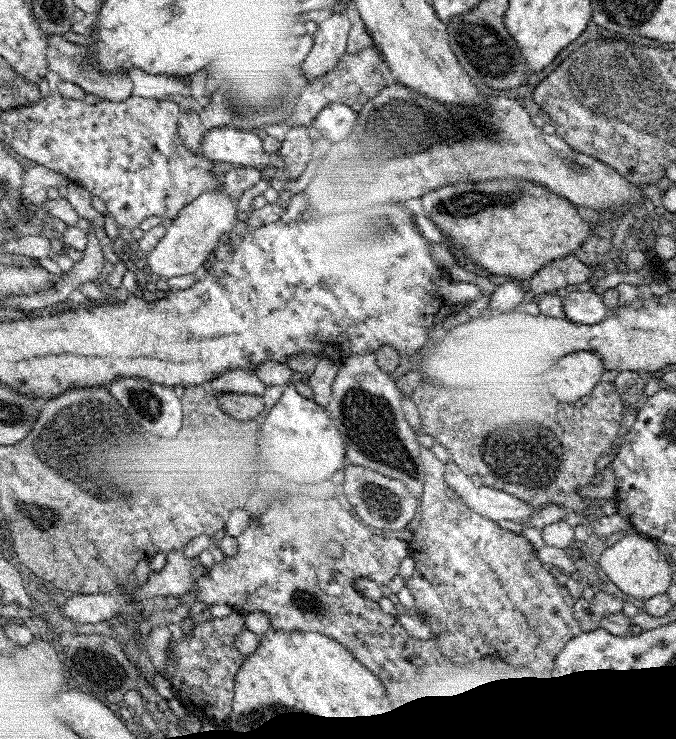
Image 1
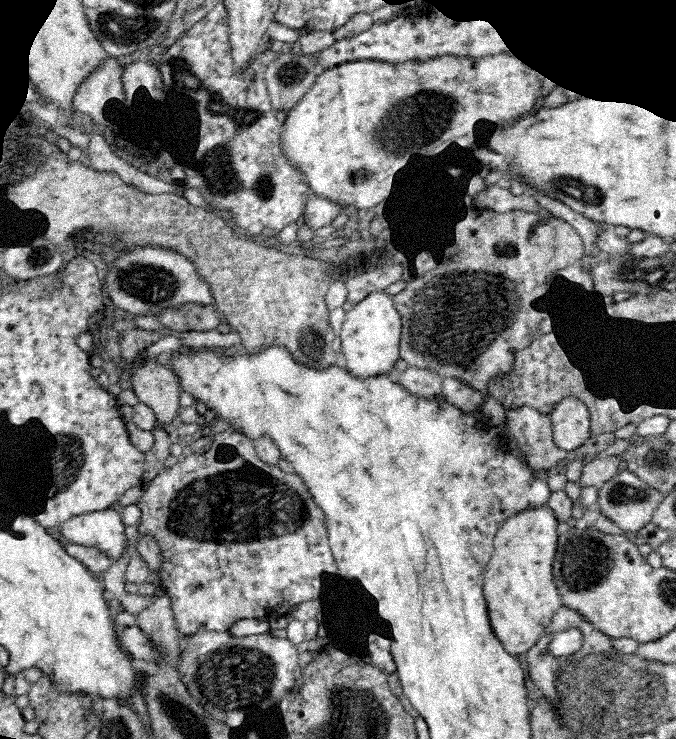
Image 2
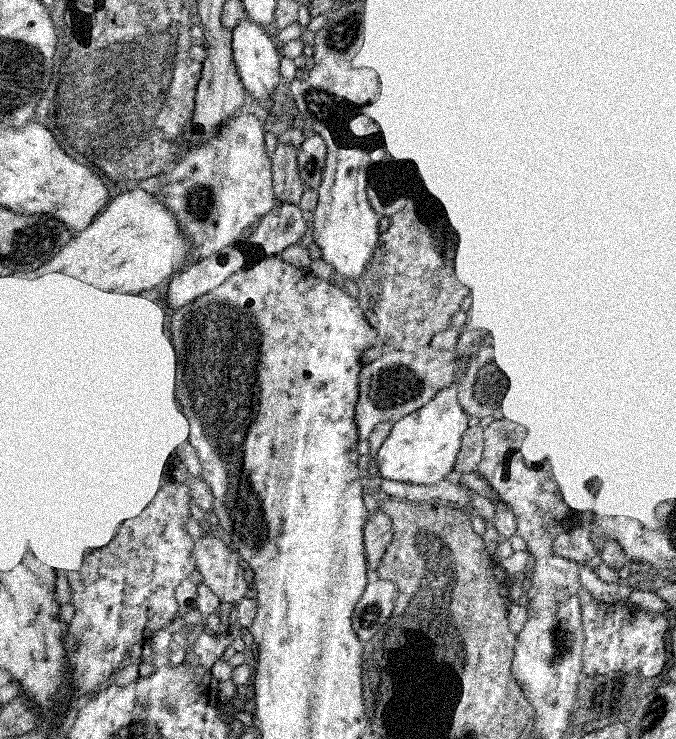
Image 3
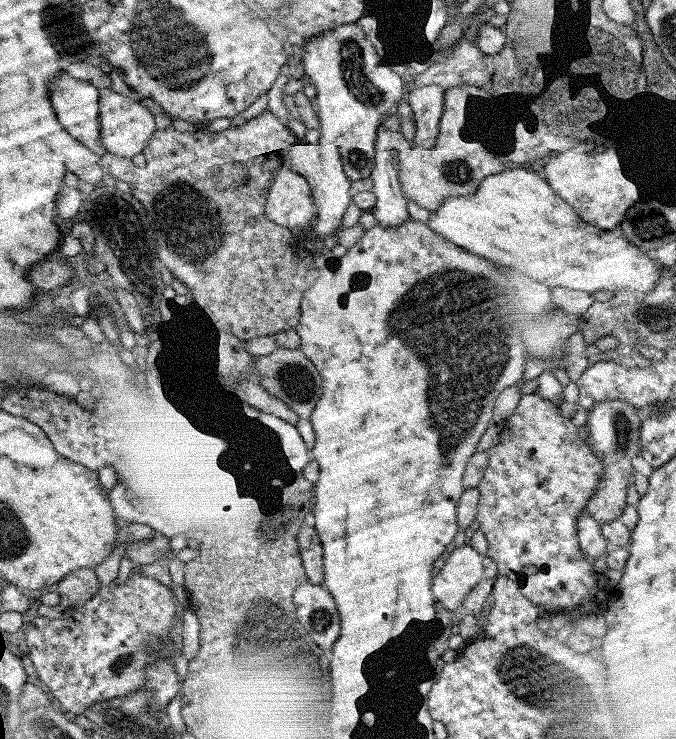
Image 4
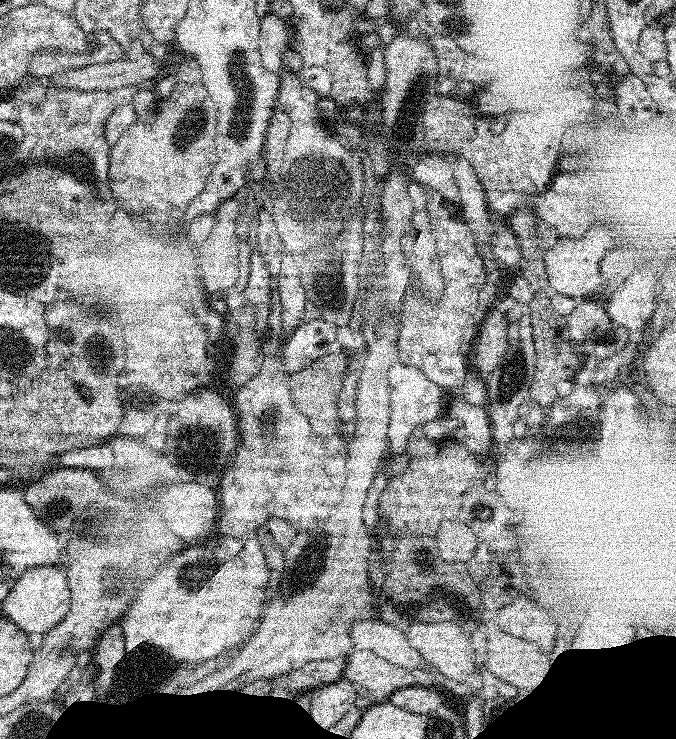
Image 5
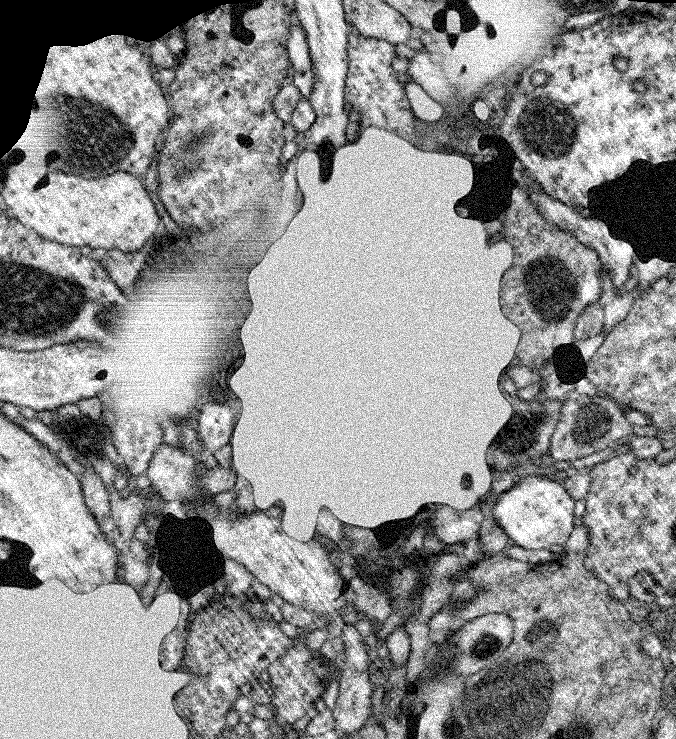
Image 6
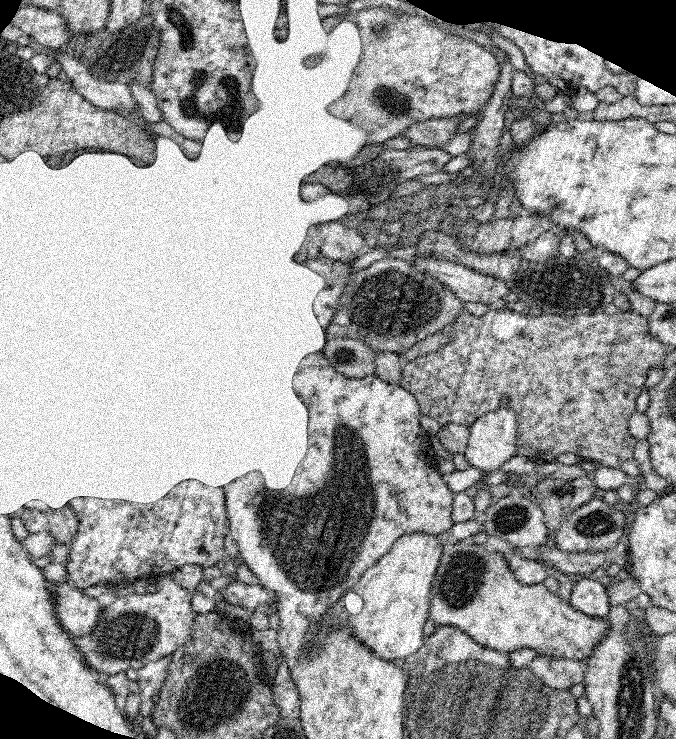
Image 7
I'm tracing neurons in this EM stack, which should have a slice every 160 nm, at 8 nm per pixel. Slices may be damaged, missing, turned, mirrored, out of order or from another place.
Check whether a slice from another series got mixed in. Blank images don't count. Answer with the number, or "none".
5

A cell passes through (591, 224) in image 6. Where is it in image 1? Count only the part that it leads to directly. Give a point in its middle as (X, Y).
(497, 505)

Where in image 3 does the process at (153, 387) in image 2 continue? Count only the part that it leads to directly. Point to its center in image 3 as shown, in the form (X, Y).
(218, 564)

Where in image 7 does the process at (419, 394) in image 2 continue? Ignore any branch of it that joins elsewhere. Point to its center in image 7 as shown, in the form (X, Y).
(352, 359)

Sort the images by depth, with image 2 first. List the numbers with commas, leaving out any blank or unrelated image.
2, 7, 4, 3, 1, 6

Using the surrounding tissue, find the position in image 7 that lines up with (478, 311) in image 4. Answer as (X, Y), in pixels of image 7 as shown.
(312, 542)

